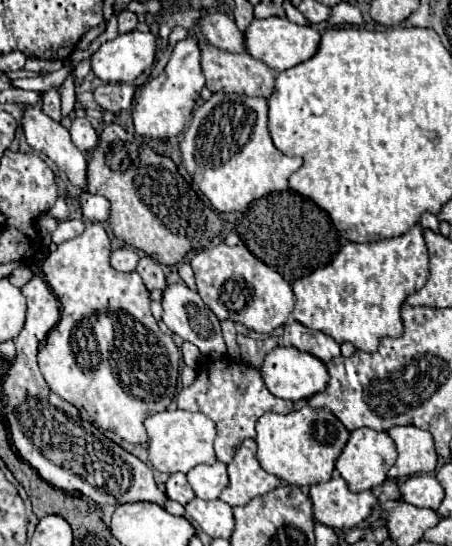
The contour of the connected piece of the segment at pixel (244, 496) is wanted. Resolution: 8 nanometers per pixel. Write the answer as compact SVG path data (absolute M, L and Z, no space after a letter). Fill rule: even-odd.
M245 439L237 449L237 455L227 465L229 487L221 493L221 501L231 507L247 505L253 497L265 495L279 487L279 477L269 475L255 457L257 445L253 439Z

